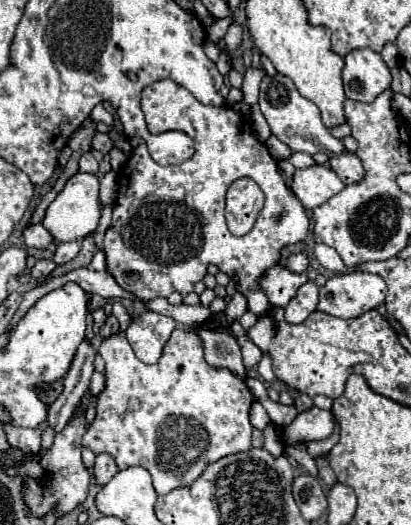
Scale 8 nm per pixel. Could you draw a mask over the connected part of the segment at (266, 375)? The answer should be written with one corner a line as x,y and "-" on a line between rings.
264,353
262,355
262,359
260,359
260,363
258,363
258,373
260,373
260,377
264,379
264,381
274,381
274,373
272,373
272,359
270,359
270,355
268,353

